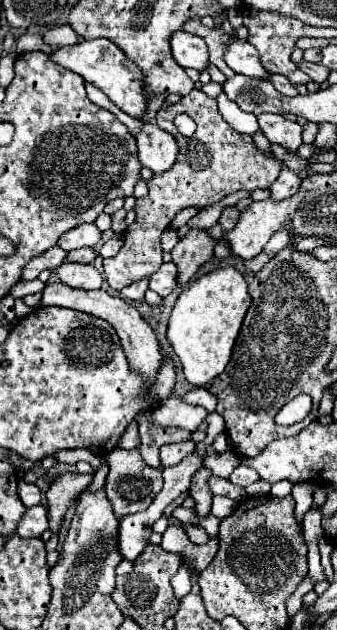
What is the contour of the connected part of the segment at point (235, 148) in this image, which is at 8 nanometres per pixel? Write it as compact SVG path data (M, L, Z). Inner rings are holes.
M193 89L189 95L181 97L181 101L175 105L165 101L157 111L157 125L177 139L179 155L169 171L155 175L149 181L149 195L137 199L135 203L137 219L123 233L123 247L115 257L103 261L105 279L115 291L121 291L123 287L139 281L141 277L149 277L153 275L153 271L157 271L157 267L163 263L161 259L163 251L159 241L161 233L165 231L165 227L169 227L169 223L181 209L185 207L203 209L211 203L221 201L225 195L241 189L245 191L267 189L281 173L281 163L277 159L267 157L261 149L257 149L251 135L241 135L229 123L225 123L223 117L219 115L217 101L207 97L199 89ZM181 113L189 115L197 123L193 137L183 137L175 129L173 119Z

